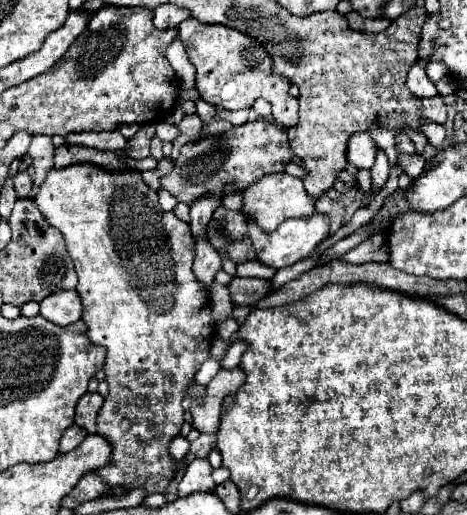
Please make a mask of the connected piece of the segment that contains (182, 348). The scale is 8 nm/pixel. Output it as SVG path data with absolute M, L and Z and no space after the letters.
M97 164L51 168L39 186L35 202L47 224L63 234L67 252L73 256L79 276L77 292L83 304L81 320L87 326L87 338L107 350L103 370L107 374L109 394L97 414L97 432L107 436L113 446L113 456L97 474L109 486L145 486L149 494L165 492L175 472L167 446L183 424L183 390L209 358L209 346L213 342L209 292L201 288L201 282L191 270L195 260L191 228L173 212L163 212L157 192L143 182L139 170L129 168L125 172L109 172Z

